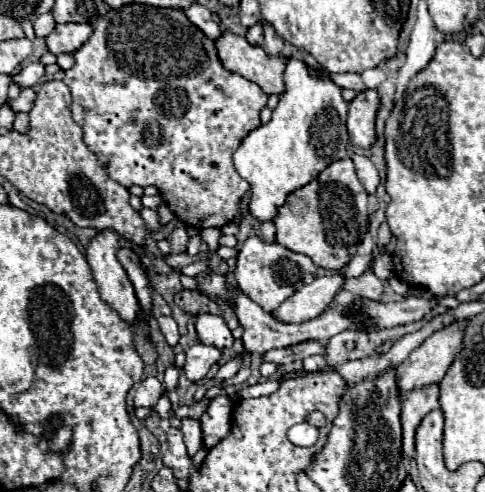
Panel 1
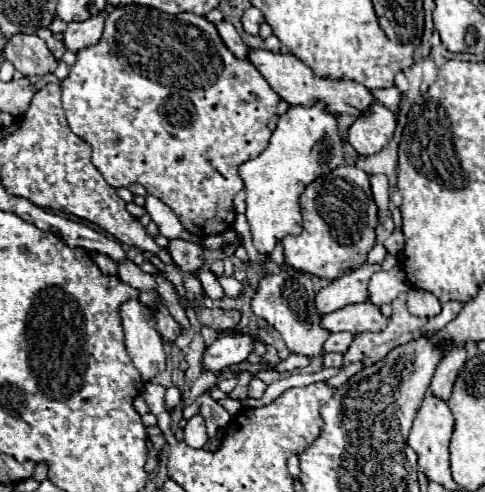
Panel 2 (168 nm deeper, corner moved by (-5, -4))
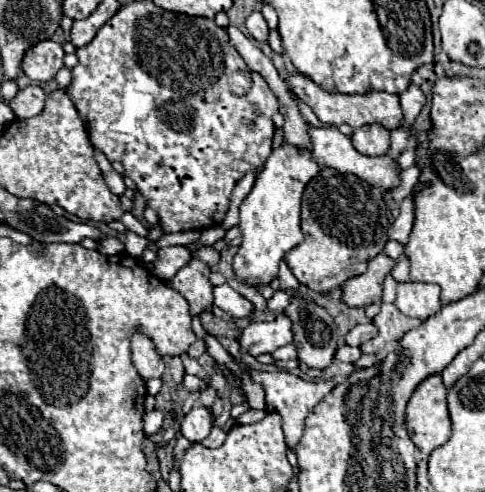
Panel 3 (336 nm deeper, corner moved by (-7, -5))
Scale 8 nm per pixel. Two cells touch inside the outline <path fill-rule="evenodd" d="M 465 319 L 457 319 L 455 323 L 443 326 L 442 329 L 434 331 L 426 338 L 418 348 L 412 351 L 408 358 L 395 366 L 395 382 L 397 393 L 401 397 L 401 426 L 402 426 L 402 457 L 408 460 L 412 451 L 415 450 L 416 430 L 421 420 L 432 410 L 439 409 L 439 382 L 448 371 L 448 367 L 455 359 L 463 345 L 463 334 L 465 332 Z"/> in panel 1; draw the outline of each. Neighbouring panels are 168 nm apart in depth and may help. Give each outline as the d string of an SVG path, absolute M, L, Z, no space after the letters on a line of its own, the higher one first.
M457 319L455 323L434 331L429 338L426 338L418 348L409 354L404 362L395 366L395 382L399 397L406 396L413 389L425 388L425 385L439 384L442 381L448 371L448 367L455 359L455 355L459 353L463 345L465 325L465 319Z
M439 384L425 385L425 388L413 389L401 399L402 457L408 460L415 450L416 430L421 420L432 410L439 409Z

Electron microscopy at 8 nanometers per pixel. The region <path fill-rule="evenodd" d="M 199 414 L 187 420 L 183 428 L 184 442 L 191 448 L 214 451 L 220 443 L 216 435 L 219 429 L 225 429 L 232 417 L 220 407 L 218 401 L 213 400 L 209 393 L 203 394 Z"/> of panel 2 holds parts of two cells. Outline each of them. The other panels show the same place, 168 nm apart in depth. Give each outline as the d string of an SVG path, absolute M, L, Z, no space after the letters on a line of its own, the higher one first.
M208 392L203 394L200 399L202 403L199 412L204 418L209 436L209 441L207 441L204 449L214 451L217 449L218 445L220 445L216 438L217 431L219 431L219 429L225 429L225 427L229 425L229 421L231 421L232 417L220 407L218 401L213 400L213 398L209 396Z
M195 414L190 420L187 420L186 426L183 428L184 442L191 448L204 449L209 436L205 426L205 421L201 414Z

